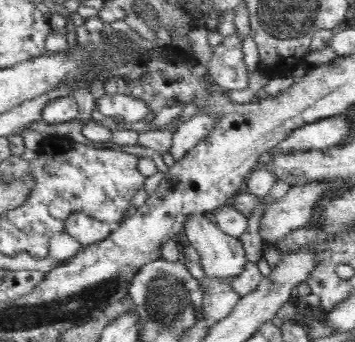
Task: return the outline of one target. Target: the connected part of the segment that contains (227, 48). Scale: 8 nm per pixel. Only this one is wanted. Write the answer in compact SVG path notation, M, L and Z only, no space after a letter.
M238 33L223 37L208 62L208 75L225 91L245 90L249 86L250 74L243 59L242 46Z

